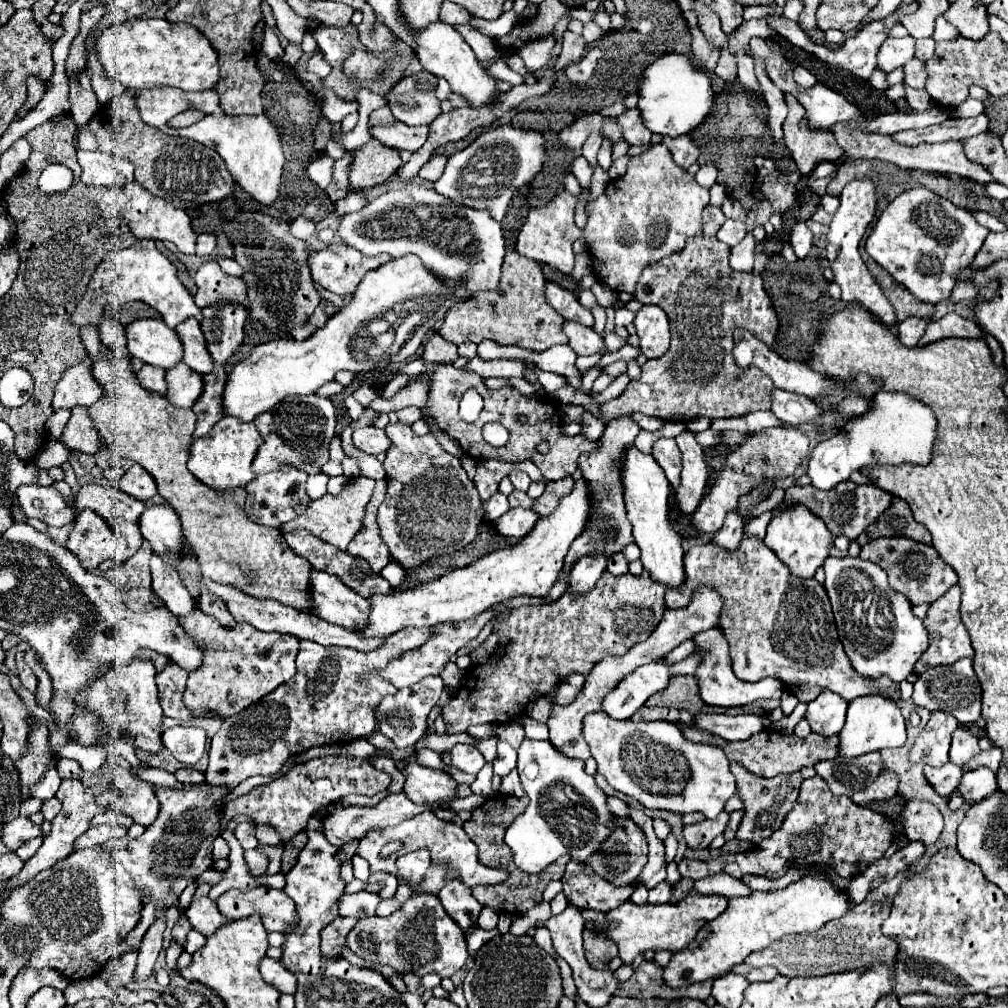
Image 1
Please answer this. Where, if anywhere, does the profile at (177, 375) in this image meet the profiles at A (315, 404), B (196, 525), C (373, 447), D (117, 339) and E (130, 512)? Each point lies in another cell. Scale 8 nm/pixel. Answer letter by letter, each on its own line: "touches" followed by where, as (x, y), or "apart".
A: apart
B: touches (176, 406)
C: apart
D: apart
E: apart

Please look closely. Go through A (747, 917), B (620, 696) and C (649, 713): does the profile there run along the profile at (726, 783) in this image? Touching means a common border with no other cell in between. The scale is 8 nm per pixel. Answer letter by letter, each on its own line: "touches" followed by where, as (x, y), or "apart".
A: apart
B: touches (614, 718)
C: touches (652, 721)

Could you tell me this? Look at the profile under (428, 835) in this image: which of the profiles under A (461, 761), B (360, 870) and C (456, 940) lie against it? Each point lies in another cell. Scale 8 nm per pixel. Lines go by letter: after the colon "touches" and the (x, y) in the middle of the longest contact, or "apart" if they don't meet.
A: apart
B: touches (365, 861)
C: touches (425, 893)

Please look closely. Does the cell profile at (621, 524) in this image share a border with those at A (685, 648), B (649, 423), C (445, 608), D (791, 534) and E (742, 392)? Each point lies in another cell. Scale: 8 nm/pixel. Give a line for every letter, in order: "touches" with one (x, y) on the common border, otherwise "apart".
A: apart
B: touches (636, 423)
C: touches (587, 520)
D: apart
E: touches (618, 417)

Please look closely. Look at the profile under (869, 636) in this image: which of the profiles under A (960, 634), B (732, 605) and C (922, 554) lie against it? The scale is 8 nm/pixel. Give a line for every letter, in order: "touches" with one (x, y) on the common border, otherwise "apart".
A: touches (926, 647)
B: touches (839, 638)
C: touches (887, 579)

